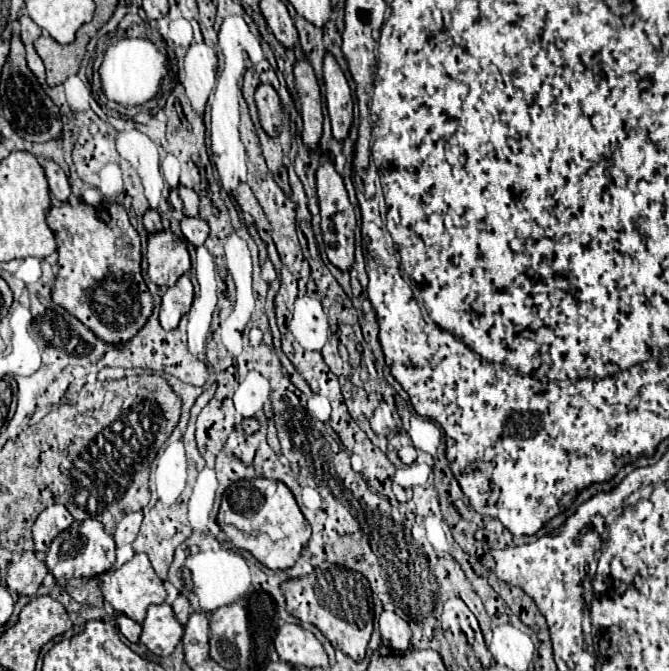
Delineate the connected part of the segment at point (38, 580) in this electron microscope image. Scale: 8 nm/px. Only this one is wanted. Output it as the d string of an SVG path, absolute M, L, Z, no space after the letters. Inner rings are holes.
M25 551L17 563L13 563L7 571L7 589L17 595L35 595L47 575L47 567L43 561L35 557L35 553Z

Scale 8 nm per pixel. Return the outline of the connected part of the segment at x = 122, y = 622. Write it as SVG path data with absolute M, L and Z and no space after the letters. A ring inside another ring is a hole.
M115 611L113 617L115 617L115 621L117 621L119 631L121 631L131 643L137 643L137 641L139 641L139 635L141 635L141 625L135 623L133 619L129 619L127 615L119 613L119 611Z

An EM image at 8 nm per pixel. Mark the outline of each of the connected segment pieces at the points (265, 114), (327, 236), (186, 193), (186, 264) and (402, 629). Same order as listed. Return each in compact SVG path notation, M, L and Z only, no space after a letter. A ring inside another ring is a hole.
M261 83L255 91L255 103L257 103L261 127L265 129L265 133L271 137L279 135L283 111L281 111L281 101L277 91L269 83Z
M327 153L321 155L319 167L315 171L315 177L317 177L317 197L319 197L319 207L321 207L321 231L323 231L323 241L325 241L327 257L341 271L349 271L351 263L353 263L353 251L355 251L355 227L357 227L357 219L355 219L353 205L349 203L343 179L335 171L335 165L331 163L331 159L329 159Z
M179 187L179 197L183 201L183 207L185 207L185 213L187 217L197 217L199 215L199 197L193 189L187 189L187 187Z
M171 231L149 235L147 245L147 275L159 287L173 287L177 279L191 269L191 259L185 243Z
M385 609L379 617L379 633L387 639L389 647L405 651L411 645L411 629L405 619L401 619L393 609Z

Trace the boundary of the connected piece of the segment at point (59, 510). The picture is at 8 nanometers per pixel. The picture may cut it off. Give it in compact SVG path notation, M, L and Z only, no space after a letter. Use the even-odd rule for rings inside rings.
M63 505L45 507L45 509L41 511L41 515L37 517L35 527L33 527L37 551L45 553L45 551L49 549L51 541L53 541L61 531L65 531L67 527L71 527L71 523L73 523L73 517L71 517L71 513L69 513Z

